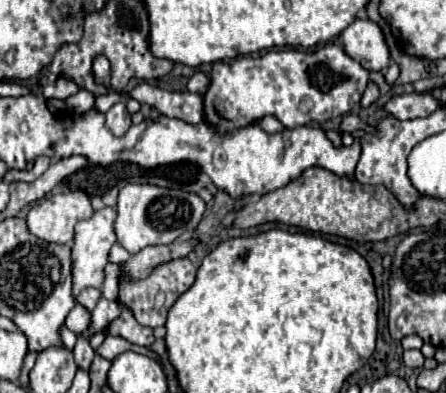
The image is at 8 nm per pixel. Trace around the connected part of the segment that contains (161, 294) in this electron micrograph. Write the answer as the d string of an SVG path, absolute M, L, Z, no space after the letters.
M178 258L178 260L170 260L166 264L156 266L146 278L140 278L140 280L130 280L128 274L124 274L120 280L118 302L122 302L126 308L130 308L134 318L142 326L150 326L150 328L164 326L168 308L194 284L196 270L198 268L188 258Z

